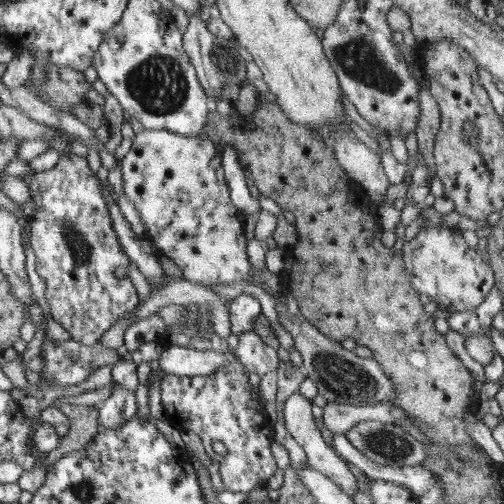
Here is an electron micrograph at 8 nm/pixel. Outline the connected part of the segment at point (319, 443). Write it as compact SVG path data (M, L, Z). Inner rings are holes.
M300 391L290 394L288 400L284 402L284 412L282 416L286 430L294 436L294 440L305 450L306 456L308 457L308 464L318 470L318 472L324 474L324 476L330 478L334 484L340 487L342 492L346 492L348 496L352 497L358 490L356 476L350 471L348 462L341 457L340 453L324 441L320 430L316 427L316 423L314 422L311 405L310 400L304 397Z

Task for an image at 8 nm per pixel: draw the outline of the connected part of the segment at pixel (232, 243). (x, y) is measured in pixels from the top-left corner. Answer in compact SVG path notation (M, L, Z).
M145 130L133 137L132 147L130 151L125 155L121 161L122 165L122 180L124 193L126 198L130 199L136 210L140 213L140 218L144 224L146 230L146 236L153 244L160 255L167 256L176 263L176 266L183 272L183 277L190 282L196 284L202 284L210 286L212 284L232 284L238 280L248 280L254 275L252 270L252 262L248 258L248 252L246 252L246 238L242 234L242 220L240 220L240 214L236 210L236 206L230 202L230 196L228 196L228 186L224 184L224 172L222 172L222 166L220 166L220 154L208 154L212 148L210 148L212 140L208 137L184 137L173 134L169 131L156 132L154 130Z

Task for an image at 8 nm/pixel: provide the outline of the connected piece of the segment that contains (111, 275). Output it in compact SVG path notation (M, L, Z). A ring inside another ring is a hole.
M77 154L66 155L60 157L58 163L50 170L35 171L30 175L27 186L30 189L30 197L36 204L36 213L28 219L28 224L31 226L31 247L34 250L36 256L35 264L36 271L40 275L40 278L44 280L46 284L45 296L46 302L48 302L48 308L50 308L50 316L54 316L52 320L58 322L72 341L78 342L80 345L92 345L99 343L100 338L103 336L103 332L106 332L114 323L118 322L120 318L127 316L140 301L138 298L138 291L134 286L130 276L128 276L128 267L131 265L131 258L127 255L126 250L123 248L120 241L119 234L115 230L115 222L112 222L110 218L110 212L107 208L107 202L104 201L103 193L101 192L102 182L98 182L98 176L88 168L86 164L86 158Z

